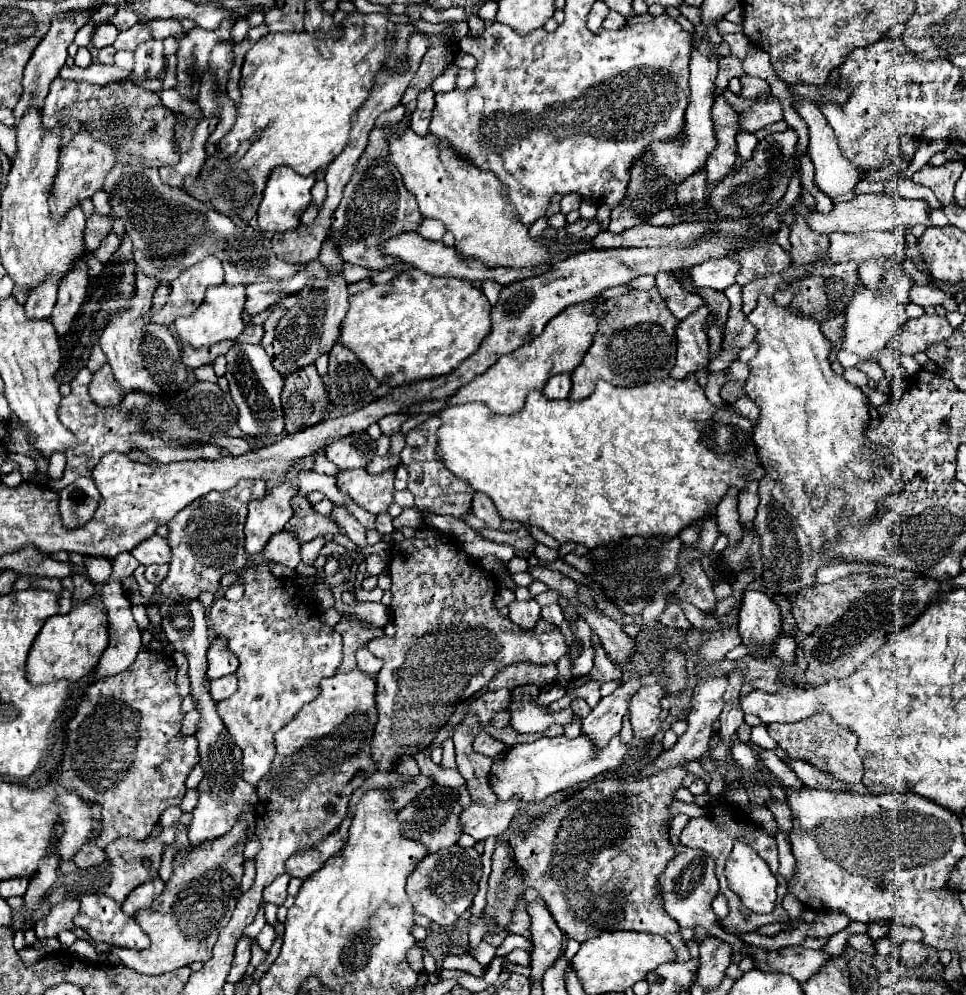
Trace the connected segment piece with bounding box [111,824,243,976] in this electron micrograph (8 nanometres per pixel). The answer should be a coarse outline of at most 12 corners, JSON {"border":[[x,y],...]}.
{"border":[[241,824],[179,852],[153,912],[147,950],[111,948],[141,974],[207,962],[239,896],[225,860]]}

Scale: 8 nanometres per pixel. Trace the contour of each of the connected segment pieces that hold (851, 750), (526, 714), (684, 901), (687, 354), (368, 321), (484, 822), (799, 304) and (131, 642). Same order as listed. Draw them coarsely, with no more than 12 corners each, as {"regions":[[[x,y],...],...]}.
{"regions":[[[825,712],[773,724],[791,760],[861,784],[857,736]],[[545,687],[535,701],[513,701],[512,727],[539,733],[557,722],[573,720],[569,708],[559,714],[547,708],[562,698],[565,688]],[[681,846],[661,876],[665,910],[679,926],[703,926],[729,940],[711,902],[719,892],[715,860]],[[701,306],[677,326],[673,378],[707,368],[707,316]],[[407,270],[349,298],[381,384],[451,372],[491,332],[467,280]],[[519,798],[497,804],[473,800],[461,812],[475,840],[509,828]],[[857,262],[821,264],[795,280],[791,308],[837,348],[859,288]],[[109,578],[101,598],[109,646],[95,680],[123,672],[143,648],[123,586]]]}

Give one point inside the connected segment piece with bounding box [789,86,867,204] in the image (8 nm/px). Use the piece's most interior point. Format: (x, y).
(835, 176)

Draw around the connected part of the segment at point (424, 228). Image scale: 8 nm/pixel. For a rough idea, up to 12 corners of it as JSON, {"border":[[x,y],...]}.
{"border":[[421,220],[415,230],[427,240],[441,240],[445,226],[439,220]]}

